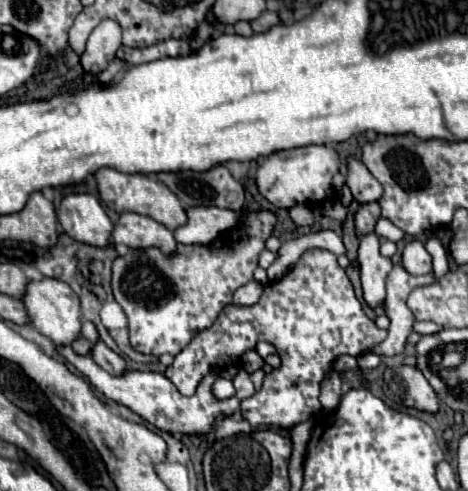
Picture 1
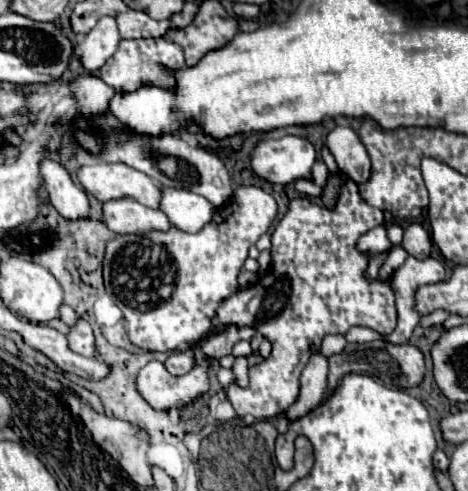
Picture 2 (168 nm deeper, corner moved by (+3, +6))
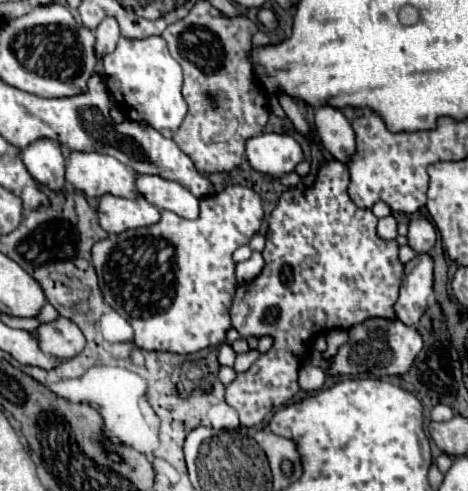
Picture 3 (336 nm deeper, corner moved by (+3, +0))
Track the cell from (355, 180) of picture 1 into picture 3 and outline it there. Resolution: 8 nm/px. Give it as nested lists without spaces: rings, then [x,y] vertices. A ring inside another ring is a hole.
[[[335,106],[315,108],[315,134],[321,146],[339,162],[349,162],[355,152],[355,132],[343,112]]]

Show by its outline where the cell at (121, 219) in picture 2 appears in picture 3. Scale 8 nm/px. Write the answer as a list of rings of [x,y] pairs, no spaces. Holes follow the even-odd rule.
[[[103,194],[97,208],[99,224],[109,234],[121,234],[131,228],[151,226],[159,220],[161,212],[137,194],[137,198],[119,198],[113,194]]]

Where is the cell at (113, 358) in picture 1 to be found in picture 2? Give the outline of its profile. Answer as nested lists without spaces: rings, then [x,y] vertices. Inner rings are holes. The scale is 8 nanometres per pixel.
[[[79,318],[77,324],[71,328],[67,340],[69,340],[69,348],[71,348],[73,352],[81,354],[81,356],[93,358],[93,356],[99,354],[99,352],[97,352],[97,346],[95,346],[93,330],[91,330],[91,326],[89,326],[83,318]]]

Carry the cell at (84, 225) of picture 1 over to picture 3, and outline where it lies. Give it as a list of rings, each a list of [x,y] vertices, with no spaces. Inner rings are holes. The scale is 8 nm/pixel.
[[[39,138],[23,148],[23,164],[29,174],[49,186],[51,190],[61,190],[65,184],[65,158],[61,146],[51,138]]]

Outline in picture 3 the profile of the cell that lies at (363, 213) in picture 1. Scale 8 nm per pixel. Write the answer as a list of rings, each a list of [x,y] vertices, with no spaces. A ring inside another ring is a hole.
[[[329,160],[319,168],[313,186],[285,190],[269,216],[269,228],[265,234],[267,242],[263,248],[265,268],[255,280],[241,284],[233,296],[233,328],[253,336],[269,334],[274,341],[267,354],[261,354],[261,358],[247,372],[237,374],[237,378],[225,386],[225,402],[237,410],[241,424],[247,428],[261,424],[267,414],[281,408],[299,392],[297,372],[303,364],[303,356],[307,354],[309,340],[317,332],[325,328],[351,328],[373,316],[395,318],[393,302],[397,300],[403,278],[399,246],[395,240],[381,240],[377,236],[377,216],[371,210],[355,206],[347,194],[347,186],[347,166],[343,162]]]

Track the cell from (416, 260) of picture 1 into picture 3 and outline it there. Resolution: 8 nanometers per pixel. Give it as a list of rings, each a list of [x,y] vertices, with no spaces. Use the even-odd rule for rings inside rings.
[[[427,218],[411,220],[407,238],[415,252],[429,252],[435,246],[435,226]]]

